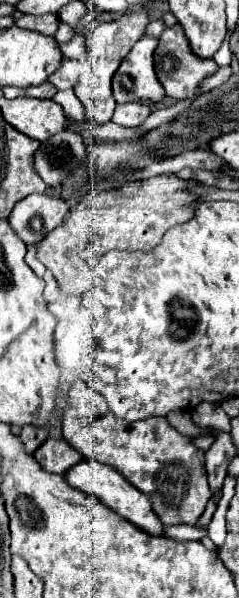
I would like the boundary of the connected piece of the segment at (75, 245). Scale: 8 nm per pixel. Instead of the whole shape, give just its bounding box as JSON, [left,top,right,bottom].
[39,175,197,295]

